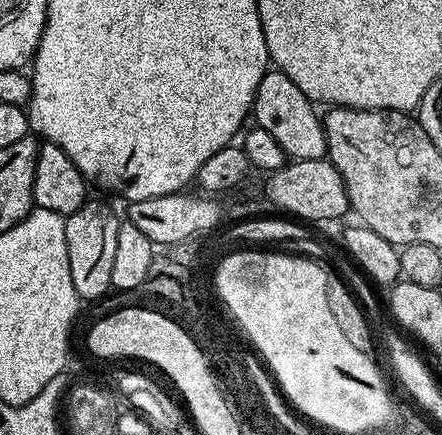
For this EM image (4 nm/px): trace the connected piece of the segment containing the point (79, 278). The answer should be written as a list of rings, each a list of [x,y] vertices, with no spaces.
[[[94,198],[88,199],[73,215],[66,217],[63,228],[63,240],[67,243],[66,271],[73,278],[73,286],[77,290],[80,301],[99,300],[106,292],[112,291],[111,279],[113,278],[113,254],[117,250],[117,230],[121,223],[120,217],[115,217],[115,212],[107,204],[98,204]]]

